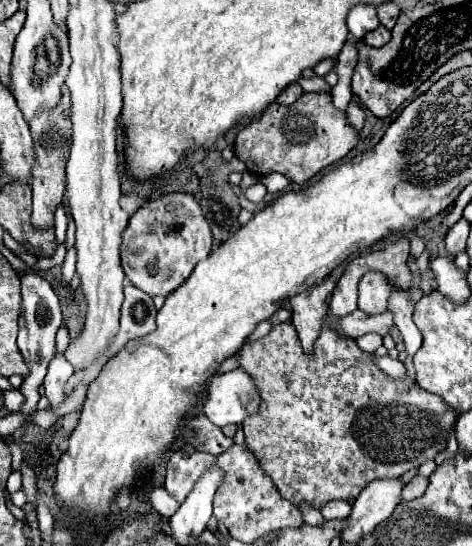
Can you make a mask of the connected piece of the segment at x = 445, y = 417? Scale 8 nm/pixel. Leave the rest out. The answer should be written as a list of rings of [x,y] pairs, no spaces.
[[[284,322],[284,324],[276,324],[272,326],[272,330],[260,338],[260,340],[254,340],[254,342],[246,342],[240,352],[238,352],[240,360],[238,360],[238,368],[246,370],[250,374],[250,378],[254,380],[254,386],[262,398],[260,402],[260,408],[256,414],[250,414],[242,426],[244,426],[244,434],[246,434],[246,442],[248,442],[248,448],[256,454],[262,470],[272,478],[272,482],[276,484],[276,488],[280,490],[280,496],[290,500],[292,504],[300,504],[302,500],[310,502],[314,508],[322,508],[326,502],[330,500],[354,500],[372,480],[376,478],[388,478],[388,476],[402,476],[404,472],[408,472],[410,468],[414,466],[420,466],[422,462],[426,460],[434,460],[434,456],[446,448],[446,438],[448,438],[448,432],[454,428],[454,422],[456,422],[456,412],[444,404],[444,400],[436,394],[430,394],[426,390],[420,390],[420,386],[410,380],[408,376],[404,376],[402,380],[392,380],[388,378],[384,372],[380,372],[374,364],[374,356],[360,350],[356,346],[356,342],[352,338],[344,338],[344,336],[338,336],[334,330],[330,328],[322,328],[318,340],[314,342],[314,350],[312,354],[306,354],[300,346],[300,338],[296,334],[296,328],[290,324],[290,322]]]

